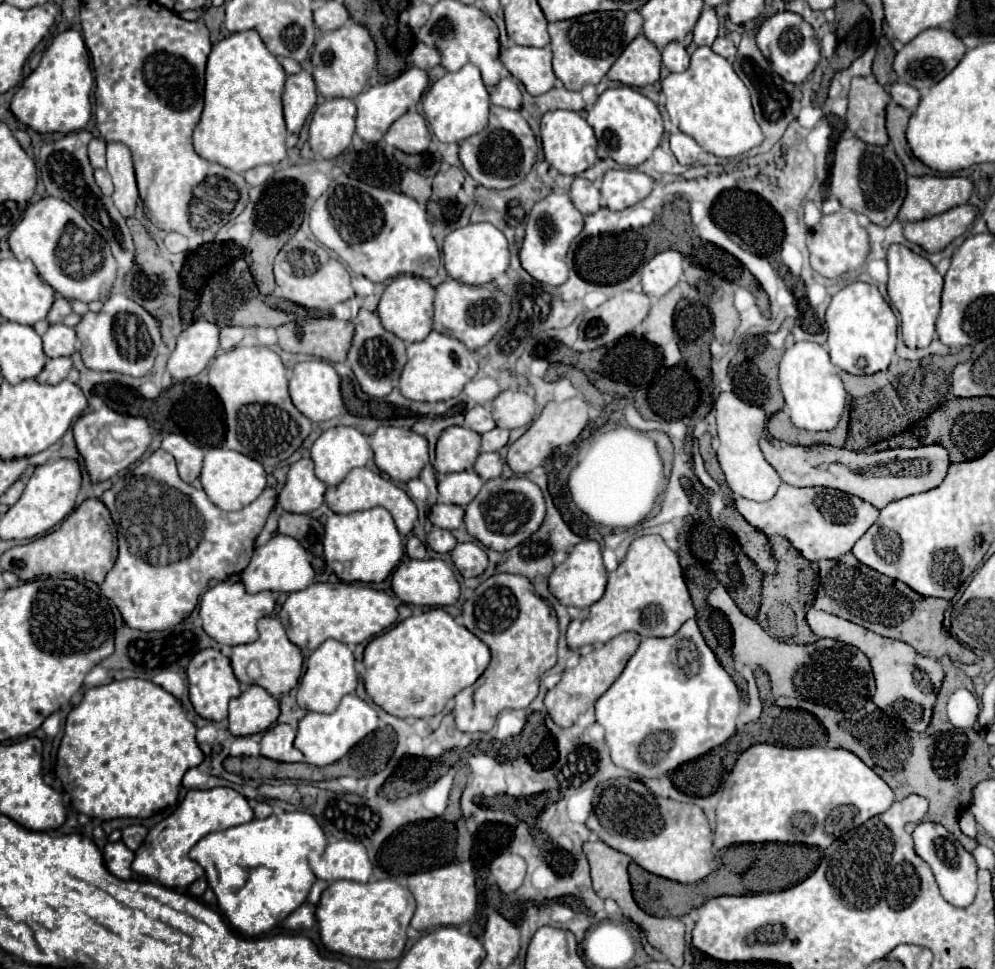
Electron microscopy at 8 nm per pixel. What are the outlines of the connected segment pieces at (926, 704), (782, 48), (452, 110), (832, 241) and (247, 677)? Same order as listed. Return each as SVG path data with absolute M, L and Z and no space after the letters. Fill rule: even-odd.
M816 608L808 610L806 620L818 638L832 638L832 640L852 644L870 658L872 672L876 676L876 694L872 700L880 710L884 710L888 716L896 718L898 722L902 722L906 728L914 732L924 732L928 728L932 720L934 700L944 680L944 670L938 660L920 656L910 644L880 636L864 626L858 626L850 620L844 620L840 616L834 616Z
M778 12L770 16L758 30L756 34L756 44L762 50L762 54L772 62L770 66L774 72L778 72L786 82L792 84L802 84L816 68L820 60L820 48L818 48L818 38L814 28L796 12Z
M466 64L458 72L448 72L440 80L436 80L428 88L422 106L426 120L440 142L462 142L488 126L490 96L480 78L480 70L472 64Z
M842 208L834 214L822 216L822 220L810 228L808 232L808 250L810 250L810 264L816 272L826 278L838 278L844 272L852 272L860 268L868 256L868 232L858 224L856 212Z
M272 616L260 618L258 620L258 632L260 632L260 638L256 642L232 648L234 652L232 652L230 660L232 660L234 674L242 684L258 684L258 686L266 688L272 696L286 694L292 688L296 688L300 674L302 674L302 662L304 660L302 660L300 648L288 640L284 626L278 618L272 618ZM252 668L258 668L258 674L252 674L250 672Z

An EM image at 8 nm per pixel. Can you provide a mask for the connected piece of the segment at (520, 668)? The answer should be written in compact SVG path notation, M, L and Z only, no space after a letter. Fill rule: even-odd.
M494 574L486 582L482 582L474 594L464 602L462 606L462 622L464 626L476 634L482 642L488 644L492 652L492 662L480 676L480 680L474 684L474 706L470 710L470 716L456 718L458 728L462 732L488 732L496 716L506 708L526 708L536 696L540 686L540 676L548 672L556 664L556 648L558 648L558 618L554 608L542 600L536 592L532 582L526 576L520 574Z

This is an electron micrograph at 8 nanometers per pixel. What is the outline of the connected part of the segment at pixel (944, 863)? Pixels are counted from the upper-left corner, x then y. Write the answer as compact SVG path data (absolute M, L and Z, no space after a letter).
M922 822L916 826L914 846L916 846L916 854L930 864L944 900L956 908L970 906L976 898L976 888L978 888L978 882L976 882L978 866L974 856L966 852L964 846L942 824L936 824L936 822Z

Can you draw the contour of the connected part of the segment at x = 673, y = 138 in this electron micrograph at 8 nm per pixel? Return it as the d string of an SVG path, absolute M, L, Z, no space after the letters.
M674 132L674 134L670 134L670 148L672 148L674 156L678 158L678 162L680 162L680 164L686 164L686 166L696 164L698 156L700 156L700 152L702 152L702 148L696 144L696 140L690 138L690 136L684 134L684 132Z

